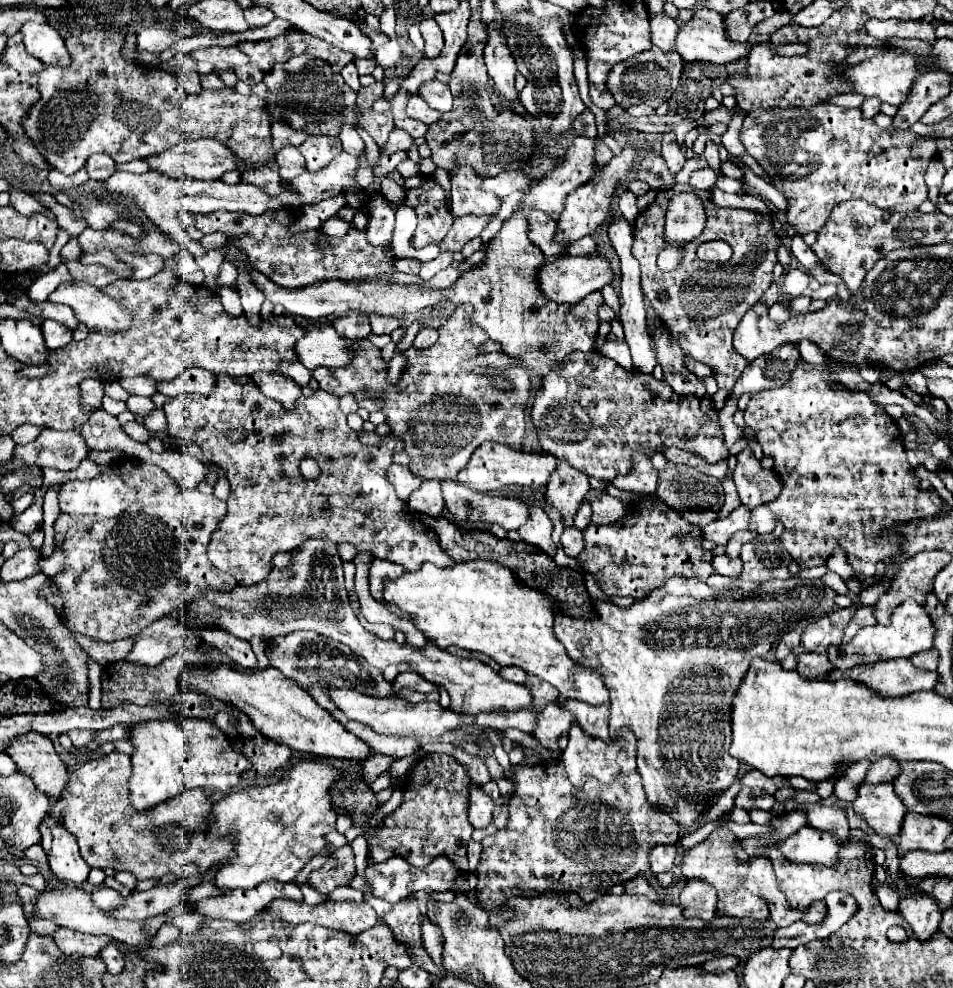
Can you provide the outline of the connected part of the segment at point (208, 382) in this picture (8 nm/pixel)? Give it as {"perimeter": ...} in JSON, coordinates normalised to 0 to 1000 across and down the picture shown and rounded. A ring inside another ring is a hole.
{"perimeter":[[[199,372],[199,374],[193,374],[183,387],[176,385],[176,387],[168,387],[164,389],[166,397],[170,397],[172,401],[176,403],[183,403],[191,397],[210,397],[210,399],[220,399],[227,391],[227,381],[220,379],[218,374],[206,374],[206,372]]]}

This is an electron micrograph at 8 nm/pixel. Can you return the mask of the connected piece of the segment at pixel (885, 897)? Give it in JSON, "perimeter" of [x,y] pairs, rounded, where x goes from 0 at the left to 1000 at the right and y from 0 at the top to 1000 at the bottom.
{"perimeter":[[[930,899],[930,901],[925,901],[923,913],[925,913],[925,917],[932,919],[932,921],[940,919],[940,915],[942,915],[942,903],[940,903],[940,899]]]}

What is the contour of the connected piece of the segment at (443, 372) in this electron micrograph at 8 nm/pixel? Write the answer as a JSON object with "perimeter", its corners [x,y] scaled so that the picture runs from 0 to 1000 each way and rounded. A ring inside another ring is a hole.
{"perimeter":[[[484,308],[469,326],[460,332],[462,344],[446,354],[428,354],[426,379],[422,379],[416,391],[405,389],[405,370],[399,362],[399,352],[382,346],[380,354],[371,358],[371,368],[361,372],[332,372],[329,383],[334,393],[350,397],[353,401],[380,397],[397,399],[403,403],[401,417],[411,437],[420,441],[430,460],[430,476],[443,486],[468,486],[478,484],[483,474],[491,468],[495,457],[508,447],[525,447],[535,453],[546,455],[550,445],[550,415],[556,405],[558,387],[552,374],[539,372],[535,387],[539,395],[527,397],[514,389],[514,383],[485,377],[485,364],[504,358],[502,350],[512,344],[512,340],[502,330],[493,328],[496,316],[494,308]]]}

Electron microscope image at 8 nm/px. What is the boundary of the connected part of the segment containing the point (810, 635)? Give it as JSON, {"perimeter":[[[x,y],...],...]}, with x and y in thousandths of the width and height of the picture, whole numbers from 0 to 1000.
{"perimeter":[[[884,615],[875,617],[867,623],[856,626],[842,642],[842,660],[860,660],[869,658],[871,654],[877,654],[884,650],[886,644],[886,634],[892,630],[892,623],[896,623],[896,615]]]}

